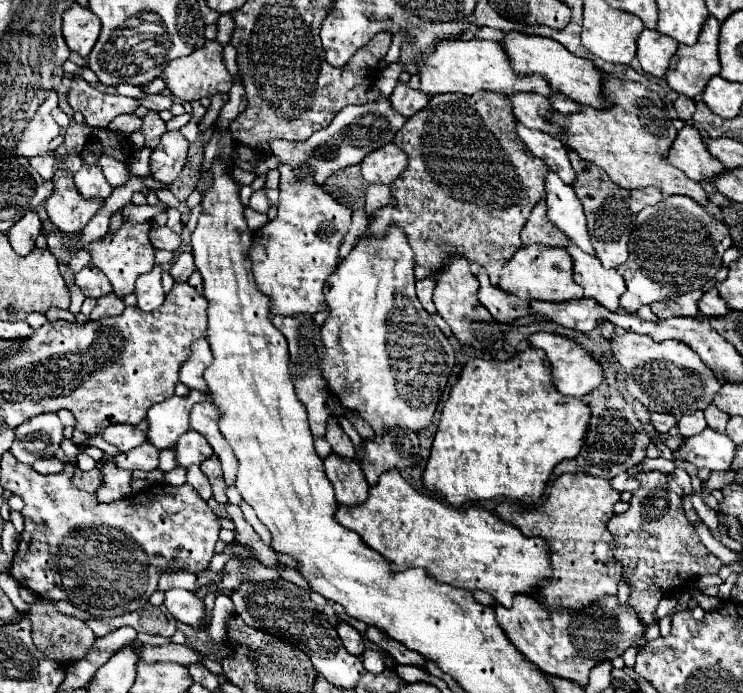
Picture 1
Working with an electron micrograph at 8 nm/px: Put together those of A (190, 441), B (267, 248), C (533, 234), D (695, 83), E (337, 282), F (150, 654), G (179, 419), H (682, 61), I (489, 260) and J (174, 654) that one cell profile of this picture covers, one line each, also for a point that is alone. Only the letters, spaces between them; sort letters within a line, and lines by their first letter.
A
B
C
D H
E
F J
G
I

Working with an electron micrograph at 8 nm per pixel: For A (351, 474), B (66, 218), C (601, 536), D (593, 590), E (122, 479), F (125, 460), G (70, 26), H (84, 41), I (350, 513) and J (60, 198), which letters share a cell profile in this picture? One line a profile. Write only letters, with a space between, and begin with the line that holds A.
A
B J
C D
E
F
G H
I

